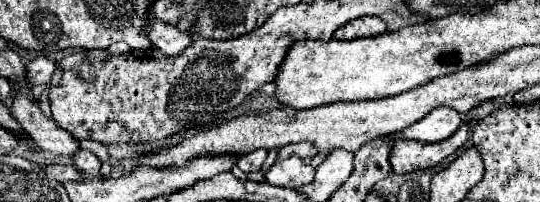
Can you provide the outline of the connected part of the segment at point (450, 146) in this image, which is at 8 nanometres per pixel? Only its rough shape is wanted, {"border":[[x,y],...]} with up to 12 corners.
{"border":[[471,121],[441,143],[397,141],[395,173],[429,169],[453,155],[467,139]]}

